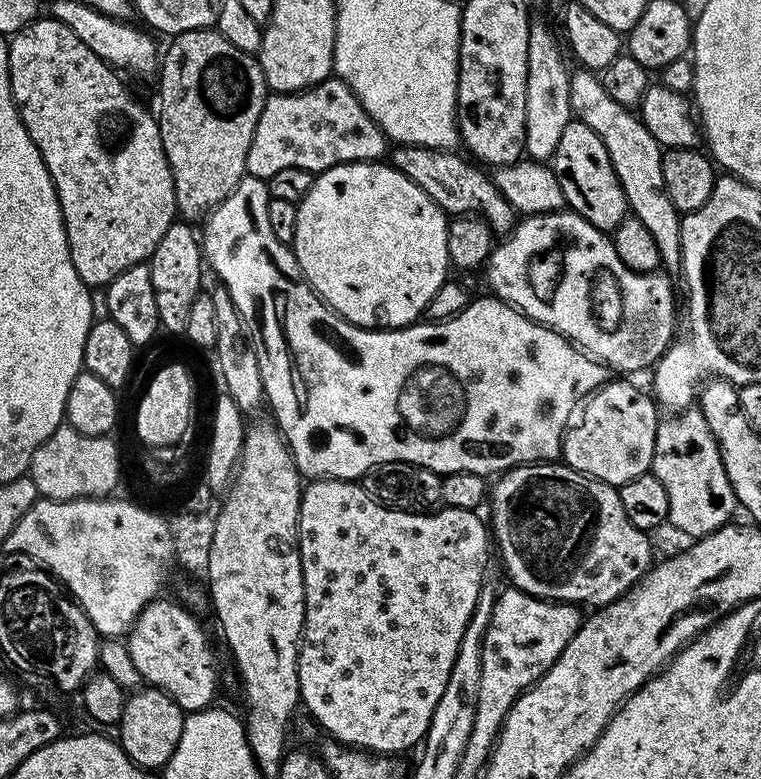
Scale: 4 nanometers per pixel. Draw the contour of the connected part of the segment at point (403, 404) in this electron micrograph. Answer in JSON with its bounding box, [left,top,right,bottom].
[202,175,610,481]

